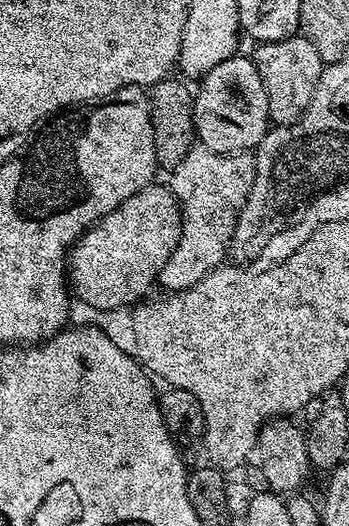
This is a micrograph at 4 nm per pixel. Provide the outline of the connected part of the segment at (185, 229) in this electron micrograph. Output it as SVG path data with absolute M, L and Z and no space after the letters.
M202 144L189 148L185 160L170 171L169 185L179 201L179 211L183 217L181 240L173 248L173 256L165 260L157 279L164 291L184 290L197 284L209 272L224 265L231 248L231 237L237 228L241 208L249 200L249 192L255 179L255 156L251 152L218 154Z

